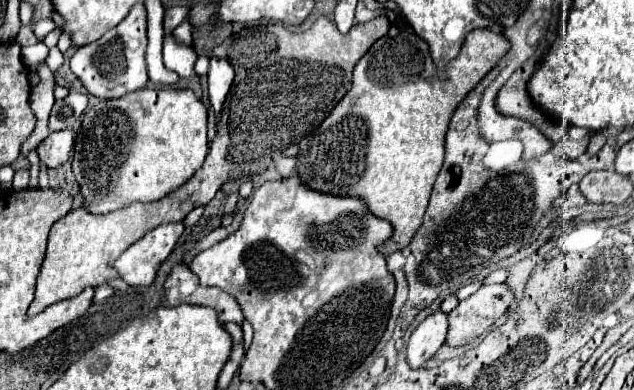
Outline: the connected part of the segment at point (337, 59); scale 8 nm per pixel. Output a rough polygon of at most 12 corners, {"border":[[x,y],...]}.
{"border":[[386,16],[244,28],[204,166],[50,230],[28,314],[118,276],[160,224],[262,174],[348,92]]}

